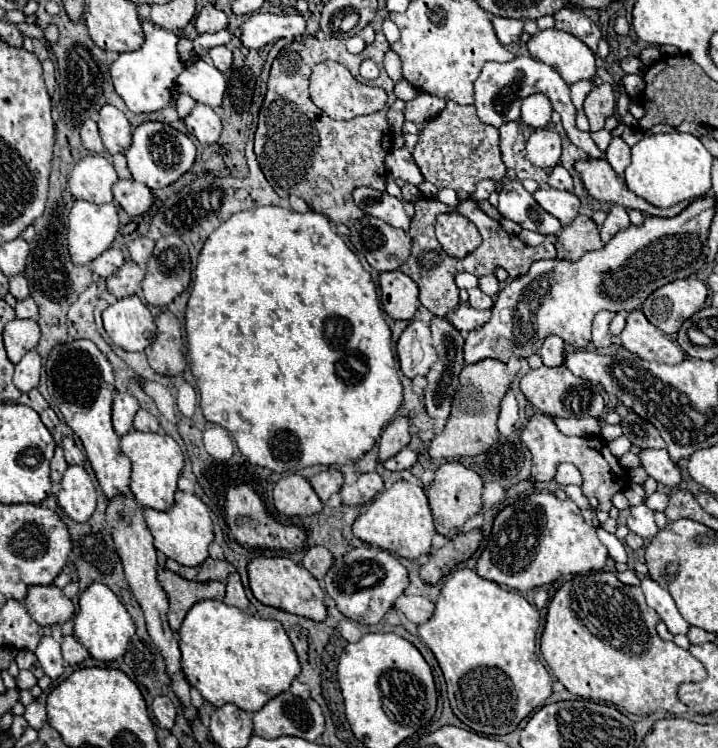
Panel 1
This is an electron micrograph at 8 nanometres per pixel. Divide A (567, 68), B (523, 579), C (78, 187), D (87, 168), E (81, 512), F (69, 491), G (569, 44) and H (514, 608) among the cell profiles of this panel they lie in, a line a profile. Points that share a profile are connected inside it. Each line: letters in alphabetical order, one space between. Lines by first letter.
A G
B
C D
E F
H

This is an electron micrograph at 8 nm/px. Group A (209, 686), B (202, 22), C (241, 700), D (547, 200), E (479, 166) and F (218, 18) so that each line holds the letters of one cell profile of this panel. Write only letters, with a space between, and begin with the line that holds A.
A C
B F
D
E

